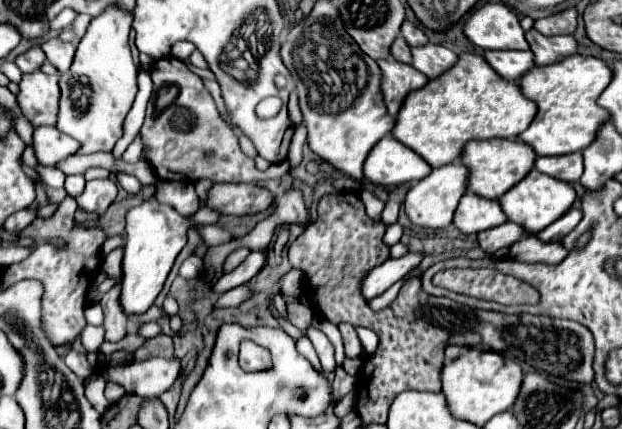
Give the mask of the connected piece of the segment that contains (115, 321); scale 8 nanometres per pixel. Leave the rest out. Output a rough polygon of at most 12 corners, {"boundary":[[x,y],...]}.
{"boundary":[[117,286],[99,300],[105,341],[127,335],[128,316],[117,306]]}

